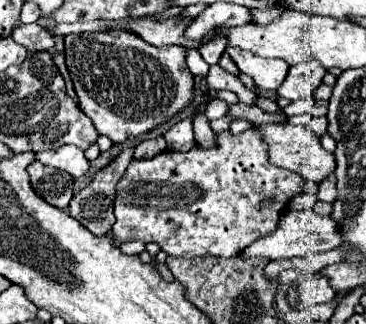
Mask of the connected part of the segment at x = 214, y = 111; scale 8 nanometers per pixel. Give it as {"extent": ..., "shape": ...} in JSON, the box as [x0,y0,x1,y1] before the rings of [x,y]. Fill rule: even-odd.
{"extent":[206,99,229,119],"shape":[[[212,99],[206,107],[206,117],[208,119],[220,119],[228,115],[229,106],[224,100]]]}

